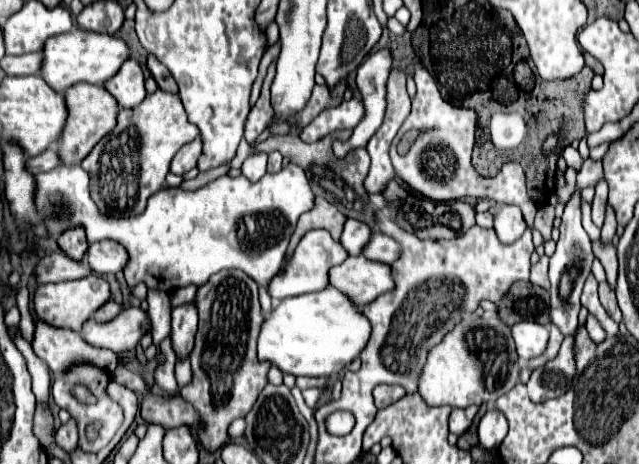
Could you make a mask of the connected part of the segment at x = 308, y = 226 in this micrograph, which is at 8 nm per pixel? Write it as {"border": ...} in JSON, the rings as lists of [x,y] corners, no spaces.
{"border":[[[315,198],[315,208],[311,212],[303,214],[299,218],[299,222],[297,222],[297,228],[295,228],[293,236],[290,238],[288,249],[279,272],[283,271],[287,258],[293,255],[295,247],[305,232],[309,232],[313,228],[323,228],[323,230],[329,230],[329,234],[333,234],[333,238],[339,238],[345,220],[347,218],[333,204],[329,204],[325,198]]]}

